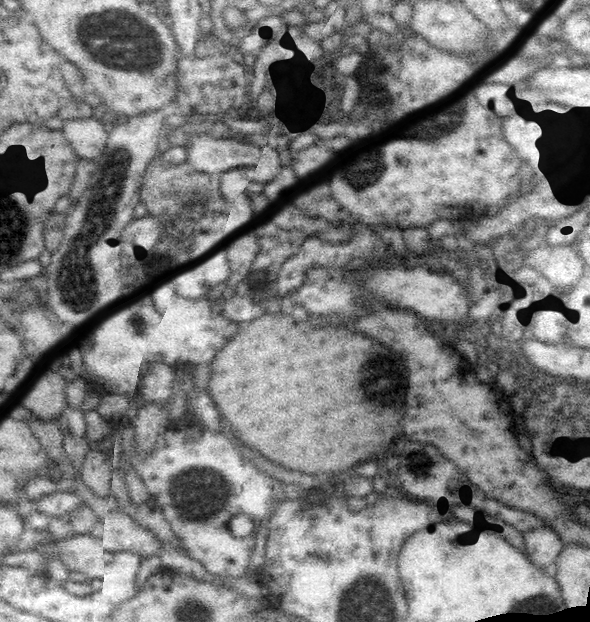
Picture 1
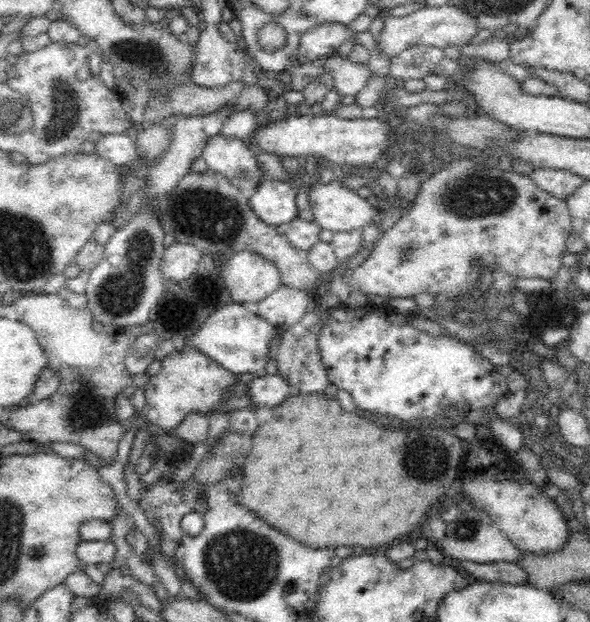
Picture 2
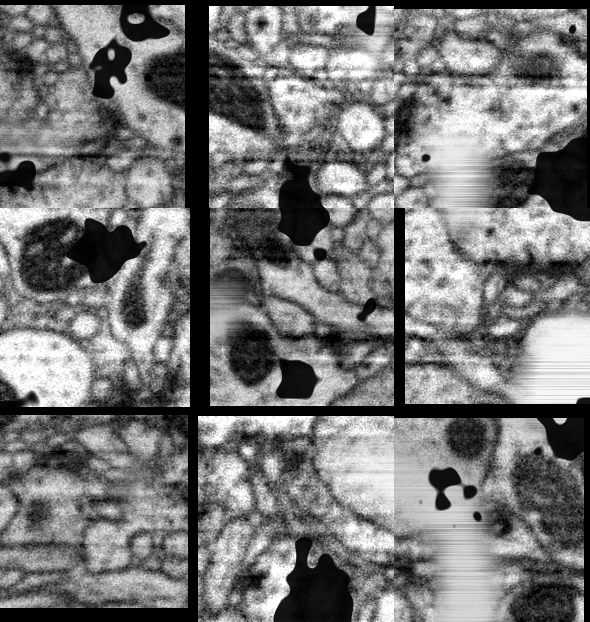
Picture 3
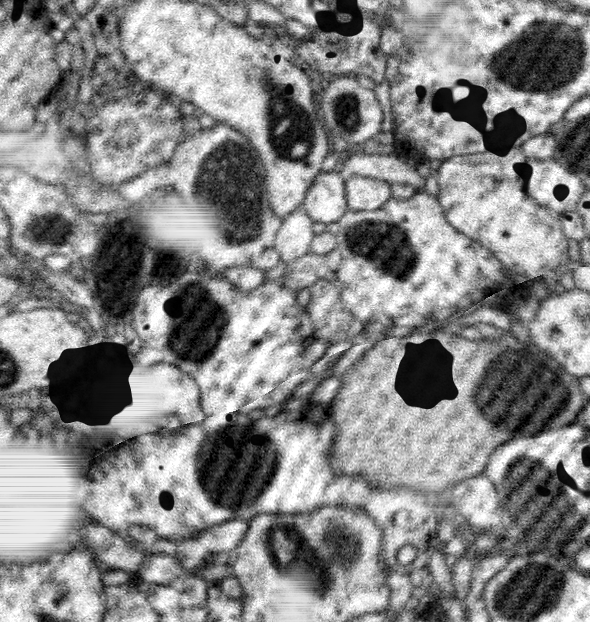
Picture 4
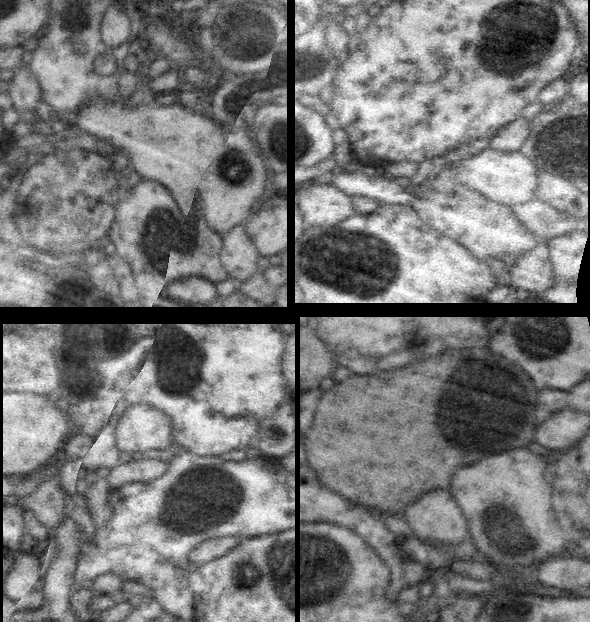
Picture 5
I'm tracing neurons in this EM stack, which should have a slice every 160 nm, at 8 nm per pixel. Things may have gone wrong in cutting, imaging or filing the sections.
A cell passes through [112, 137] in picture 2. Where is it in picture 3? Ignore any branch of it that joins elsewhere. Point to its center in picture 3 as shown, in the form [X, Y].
[147, 181]

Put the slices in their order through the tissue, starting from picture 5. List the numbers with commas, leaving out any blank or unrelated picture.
5, 4, 3, 1, 2

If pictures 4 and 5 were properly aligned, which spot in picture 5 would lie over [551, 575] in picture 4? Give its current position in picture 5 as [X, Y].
[525, 600]

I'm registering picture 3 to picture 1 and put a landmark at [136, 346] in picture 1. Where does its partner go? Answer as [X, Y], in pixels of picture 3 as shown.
[247, 393]

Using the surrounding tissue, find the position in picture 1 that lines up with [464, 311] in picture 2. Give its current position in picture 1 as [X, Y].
[410, 235]

